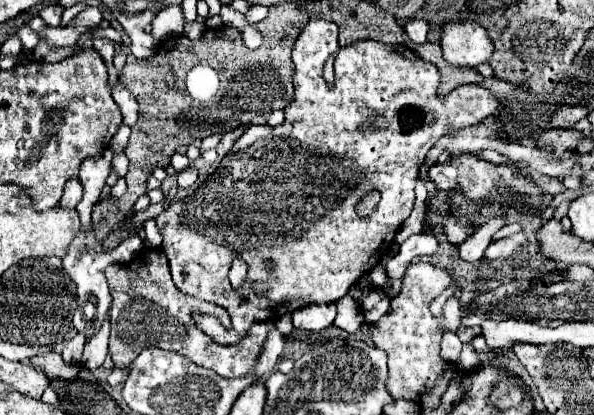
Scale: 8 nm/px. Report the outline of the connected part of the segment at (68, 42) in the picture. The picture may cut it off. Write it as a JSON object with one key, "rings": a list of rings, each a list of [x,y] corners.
{"rings":[[[68,24],[68,26],[40,30],[40,38],[46,38],[50,46],[62,48],[62,46],[74,46],[74,42],[78,42],[84,32],[86,30],[80,28],[80,26],[76,26],[76,24]]]}

